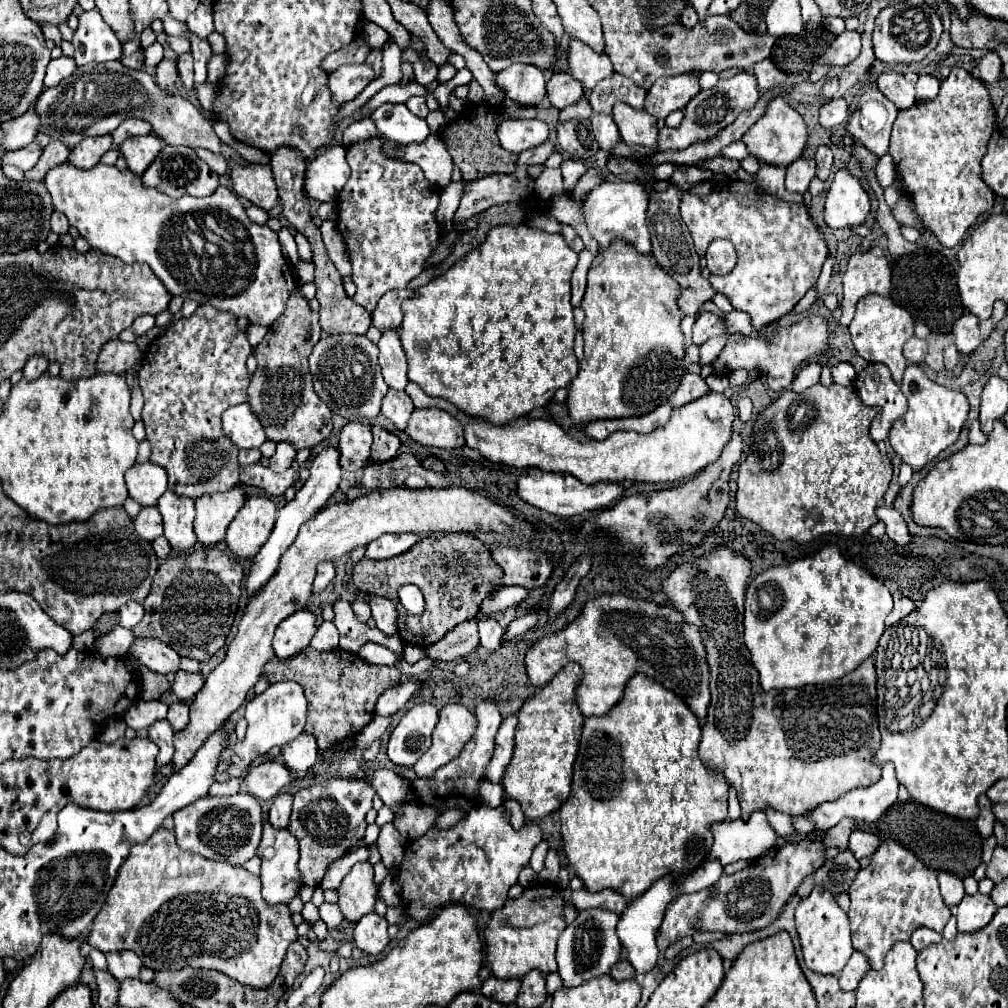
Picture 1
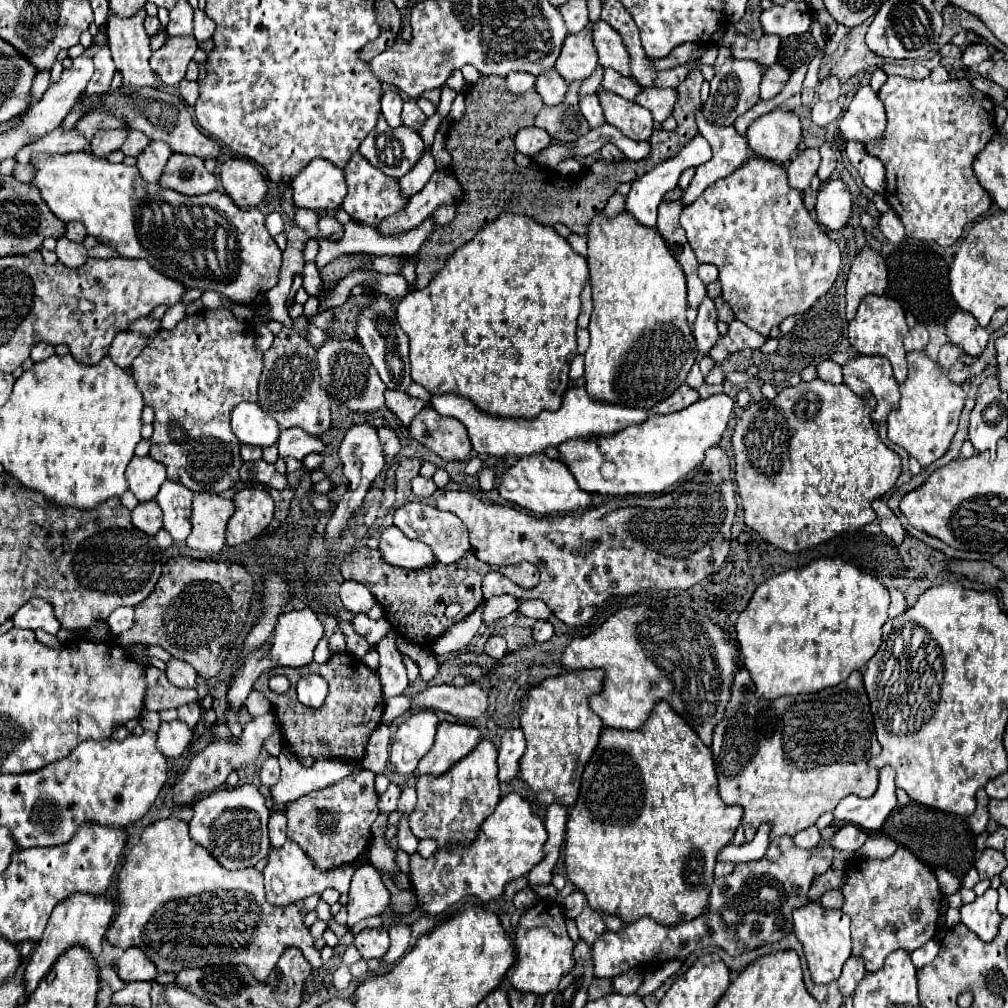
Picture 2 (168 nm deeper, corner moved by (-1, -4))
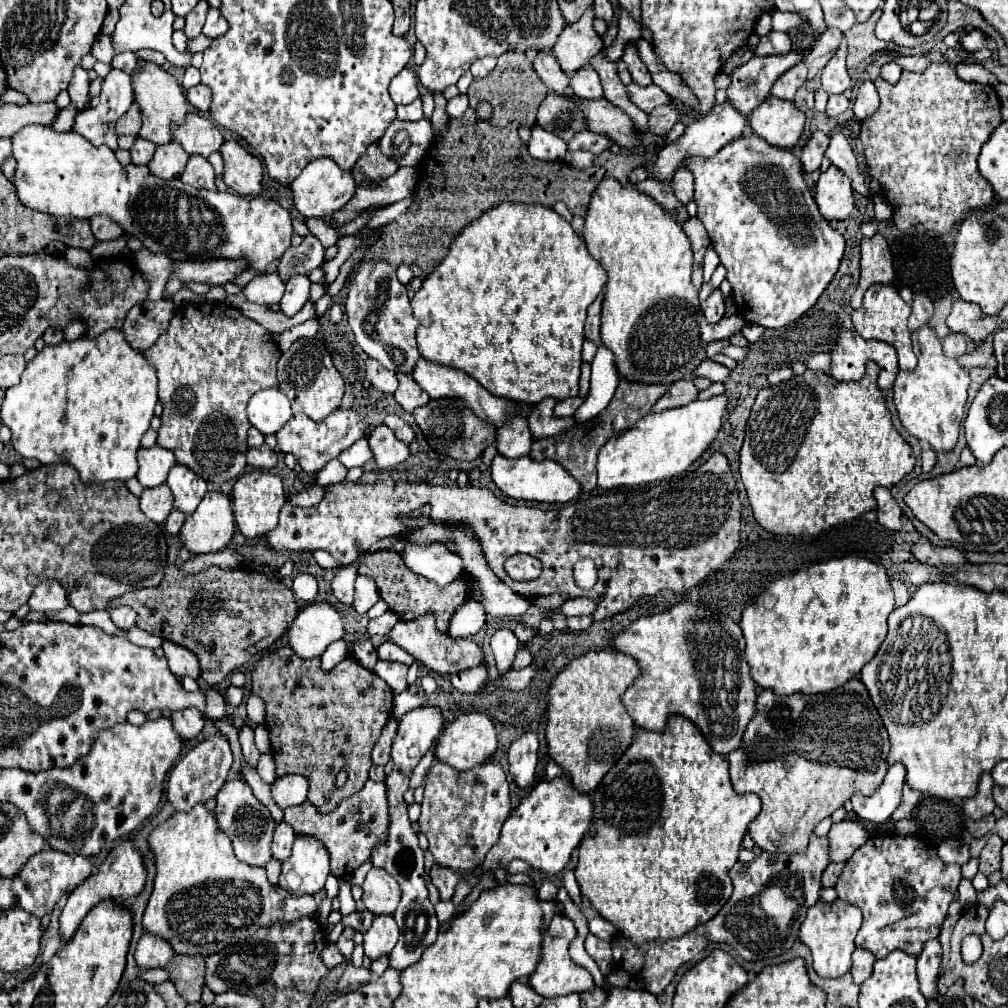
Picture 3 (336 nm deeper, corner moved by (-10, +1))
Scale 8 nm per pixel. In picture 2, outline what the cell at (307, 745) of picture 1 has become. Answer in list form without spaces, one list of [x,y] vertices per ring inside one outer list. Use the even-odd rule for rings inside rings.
[[[282,750],[278,760],[280,760],[282,776],[274,784],[274,788],[270,788],[272,800],[276,806],[294,802],[300,796],[304,796],[316,788],[324,788],[328,784],[337,783],[346,776],[357,774],[363,769],[361,763],[337,758],[320,760],[314,762],[310,768],[306,768],[288,750]]]

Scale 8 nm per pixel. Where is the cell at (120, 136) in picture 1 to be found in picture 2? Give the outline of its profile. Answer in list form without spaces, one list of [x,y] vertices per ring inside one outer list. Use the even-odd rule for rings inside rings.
[[[130,130],[126,142],[122,144],[120,150],[122,150],[126,156],[138,156],[138,154],[148,146],[148,142],[150,142],[150,140],[148,140],[142,132],[138,132],[138,130]]]

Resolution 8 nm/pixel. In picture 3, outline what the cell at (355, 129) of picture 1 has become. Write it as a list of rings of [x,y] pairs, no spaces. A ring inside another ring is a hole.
[[[395,119],[395,123],[391,123],[391,127],[383,133],[377,145],[397,165],[413,167],[425,157],[431,141],[433,131],[429,119],[421,119],[415,123]]]

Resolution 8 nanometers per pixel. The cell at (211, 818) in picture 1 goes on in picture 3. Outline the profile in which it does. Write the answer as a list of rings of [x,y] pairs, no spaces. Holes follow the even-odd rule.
[[[243,779],[227,781],[219,795],[217,795],[217,807],[215,807],[215,819],[219,829],[231,839],[235,857],[249,865],[267,865],[271,859],[271,841],[275,831],[275,819],[271,817],[269,809],[253,795],[251,787]]]

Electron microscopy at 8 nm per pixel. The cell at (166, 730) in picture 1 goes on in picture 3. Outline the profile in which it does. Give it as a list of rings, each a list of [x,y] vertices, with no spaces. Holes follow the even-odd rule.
[[[183,709],[183,711],[173,711],[171,715],[173,729],[181,739],[195,739],[205,723],[205,717],[197,709]]]

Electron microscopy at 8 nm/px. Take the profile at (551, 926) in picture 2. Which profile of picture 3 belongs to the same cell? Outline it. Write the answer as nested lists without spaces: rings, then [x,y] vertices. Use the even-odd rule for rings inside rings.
[[[555,915],[549,929],[543,931],[543,943],[541,943],[541,959],[535,967],[535,971],[529,975],[529,985],[543,997],[559,997],[559,995],[569,995],[569,993],[583,993],[587,989],[591,989],[593,977],[589,975],[589,971],[577,963],[571,961],[569,957],[569,943],[577,937],[577,929],[573,925],[573,921],[567,915]]]

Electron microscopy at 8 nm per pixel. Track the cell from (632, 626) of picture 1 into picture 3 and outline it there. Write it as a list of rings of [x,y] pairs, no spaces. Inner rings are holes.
[[[681,601],[671,609],[633,621],[625,631],[619,631],[609,639],[609,649],[635,657],[639,665],[639,677],[621,697],[621,703],[637,727],[663,731],[665,719],[673,713],[679,713],[701,729],[715,753],[727,755],[739,747],[741,735],[755,711],[757,685],[751,679],[751,667],[745,659],[745,639],[741,627],[733,619],[727,615],[707,613],[703,607],[693,605],[691,601]]]

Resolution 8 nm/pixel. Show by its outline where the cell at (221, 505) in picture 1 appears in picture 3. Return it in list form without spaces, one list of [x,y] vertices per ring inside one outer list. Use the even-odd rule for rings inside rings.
[[[207,491],[191,519],[185,519],[179,537],[191,553],[203,555],[223,551],[231,543],[233,533],[235,515],[231,497],[219,491]]]

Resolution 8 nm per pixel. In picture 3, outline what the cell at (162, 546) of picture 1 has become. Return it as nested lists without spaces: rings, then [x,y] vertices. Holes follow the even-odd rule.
[[[173,509],[173,513],[171,513],[171,515],[167,517],[167,521],[165,521],[165,531],[171,533],[171,535],[179,535],[183,523],[185,523],[185,517],[179,515],[179,511]]]

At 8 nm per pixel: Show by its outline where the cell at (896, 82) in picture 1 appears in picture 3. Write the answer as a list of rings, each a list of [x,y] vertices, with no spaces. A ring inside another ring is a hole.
[[[887,63],[887,65],[881,67],[881,77],[887,83],[897,83],[899,81],[899,75],[901,75],[901,67],[897,63]]]

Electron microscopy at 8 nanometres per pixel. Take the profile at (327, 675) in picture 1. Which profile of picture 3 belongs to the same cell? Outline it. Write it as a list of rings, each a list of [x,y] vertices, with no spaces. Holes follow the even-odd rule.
[[[281,647],[259,659],[255,671],[251,673],[251,693],[259,695],[267,705],[265,723],[271,735],[271,751],[277,763],[277,775],[285,775],[285,773],[305,775],[309,779],[307,801],[315,803],[321,811],[331,811],[335,809],[339,799],[345,799],[347,795],[359,791],[363,781],[369,779],[369,769],[373,765],[371,749],[379,739],[381,729],[391,717],[393,693],[387,687],[387,683],[383,683],[383,679],[379,679],[373,671],[357,663],[353,655],[347,655],[333,671],[327,673],[321,669],[319,657],[303,661],[289,647]],[[341,769],[347,771],[349,781],[345,783],[343,789],[337,789],[333,783],[335,783],[335,775]]]

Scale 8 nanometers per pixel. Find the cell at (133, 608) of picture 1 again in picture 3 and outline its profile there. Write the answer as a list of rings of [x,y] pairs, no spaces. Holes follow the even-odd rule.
[[[119,605],[119,607],[111,609],[109,613],[111,613],[113,623],[115,623],[117,627],[121,627],[121,629],[129,629],[129,627],[133,627],[133,625],[135,625],[135,617],[137,617],[137,613],[133,611],[133,607]]]

